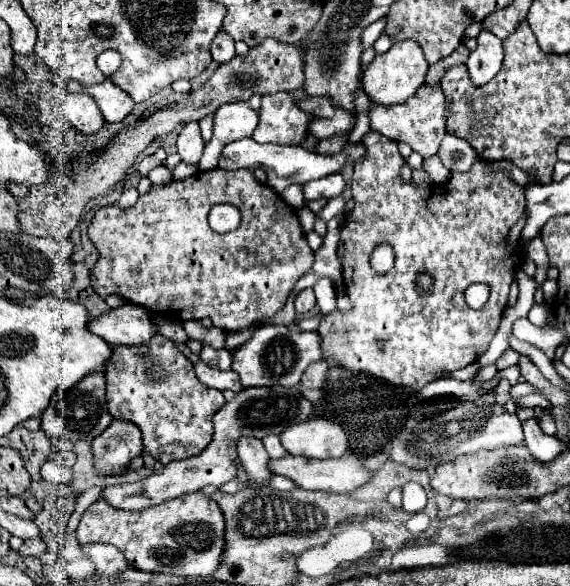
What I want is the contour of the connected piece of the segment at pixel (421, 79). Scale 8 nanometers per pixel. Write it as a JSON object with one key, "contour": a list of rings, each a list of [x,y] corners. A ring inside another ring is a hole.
{"contour":[[[401,41],[395,43],[387,53],[377,55],[373,63],[367,67],[363,75],[363,89],[369,95],[369,99],[377,105],[397,105],[405,103],[409,97],[417,93],[421,85],[425,85],[425,75],[427,75],[427,61],[423,57],[421,47],[415,41]]]}

